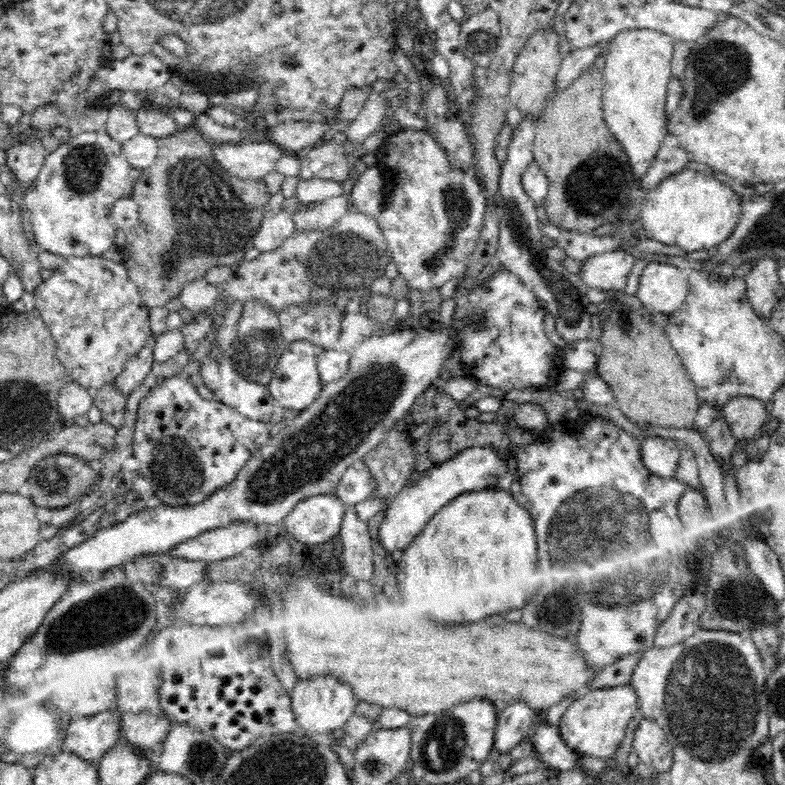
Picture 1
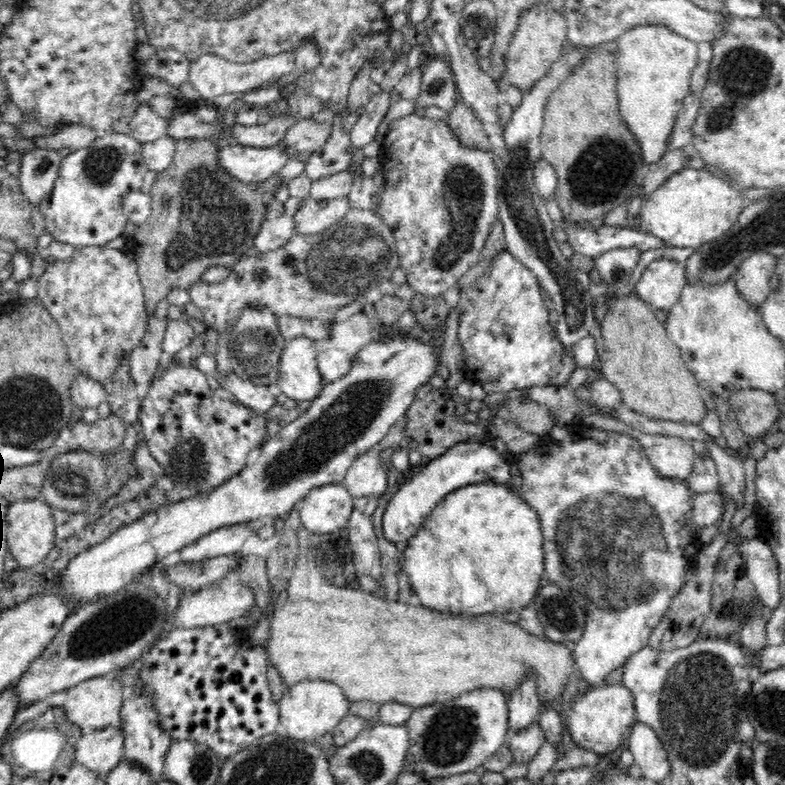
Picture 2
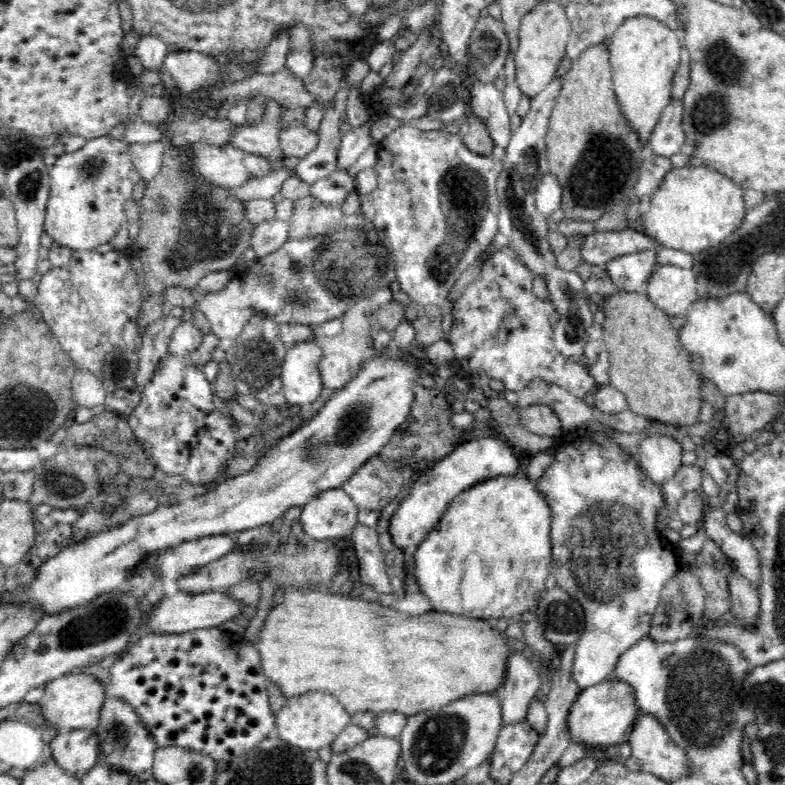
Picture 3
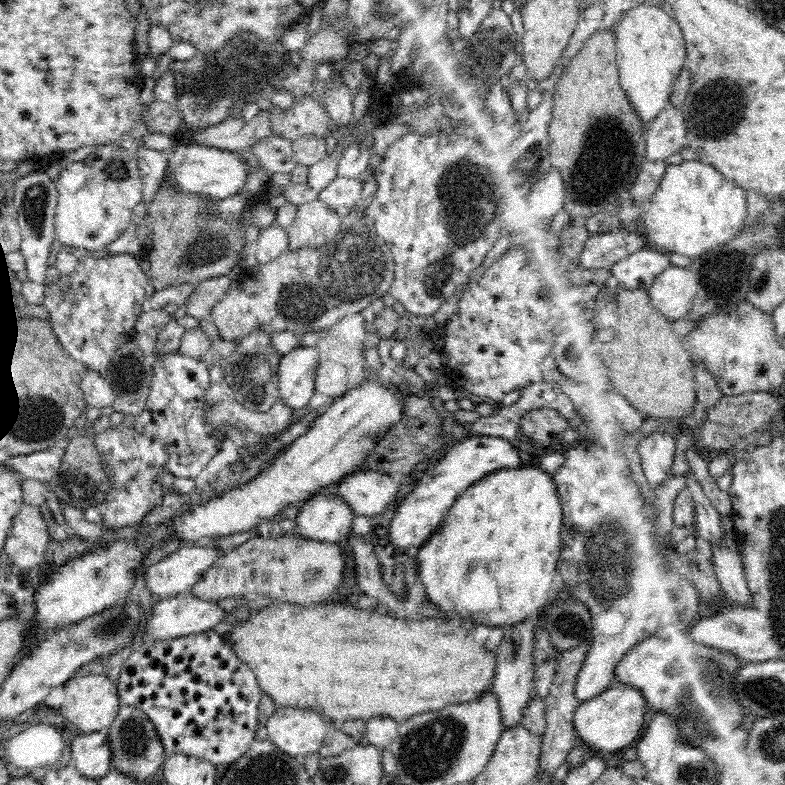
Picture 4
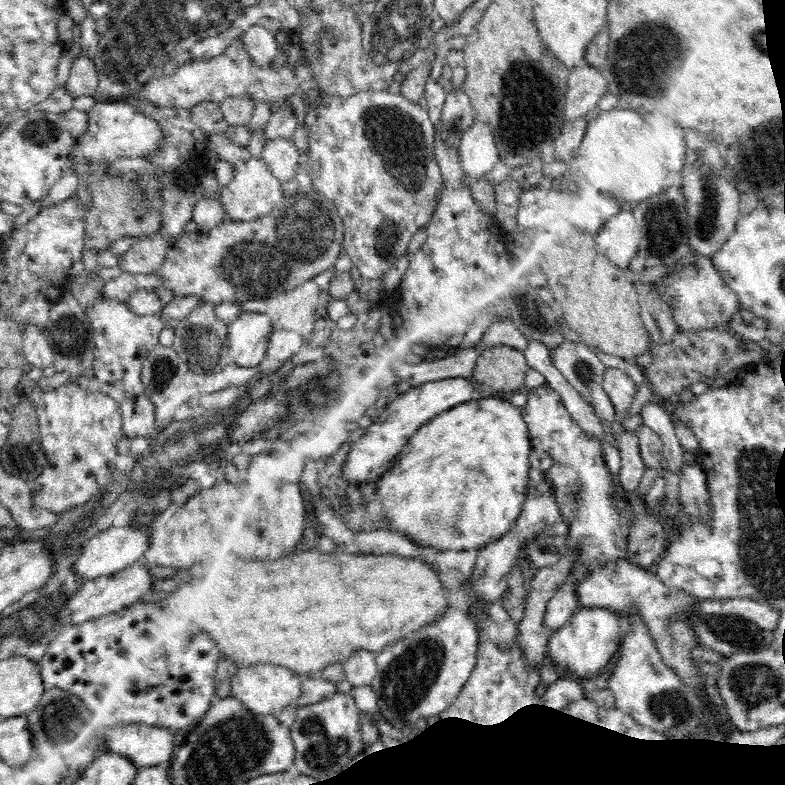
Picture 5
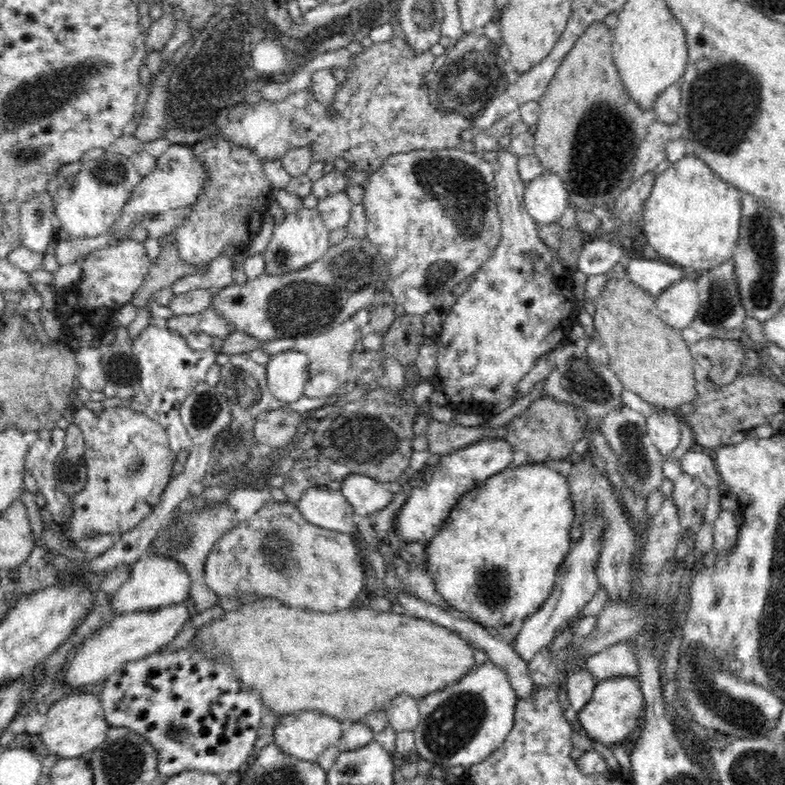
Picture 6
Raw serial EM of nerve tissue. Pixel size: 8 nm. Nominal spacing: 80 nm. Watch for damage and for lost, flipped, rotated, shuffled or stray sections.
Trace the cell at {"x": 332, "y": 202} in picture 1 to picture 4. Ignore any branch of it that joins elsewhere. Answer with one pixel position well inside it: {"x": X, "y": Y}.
{"x": 315, "y": 225}

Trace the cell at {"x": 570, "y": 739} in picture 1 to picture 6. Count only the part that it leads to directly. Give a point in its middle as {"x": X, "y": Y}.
{"x": 612, "y": 717}

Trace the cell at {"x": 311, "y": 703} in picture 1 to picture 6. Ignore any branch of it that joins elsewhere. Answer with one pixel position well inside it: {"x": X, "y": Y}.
{"x": 306, "y": 735}

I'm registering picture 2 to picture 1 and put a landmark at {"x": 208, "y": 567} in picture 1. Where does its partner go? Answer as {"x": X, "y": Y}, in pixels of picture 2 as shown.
{"x": 222, "y": 561}

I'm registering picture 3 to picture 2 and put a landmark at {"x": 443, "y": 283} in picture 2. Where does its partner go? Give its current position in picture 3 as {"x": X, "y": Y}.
{"x": 438, "y": 287}

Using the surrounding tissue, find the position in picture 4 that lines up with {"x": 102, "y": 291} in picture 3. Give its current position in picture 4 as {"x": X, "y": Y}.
{"x": 109, "y": 296}

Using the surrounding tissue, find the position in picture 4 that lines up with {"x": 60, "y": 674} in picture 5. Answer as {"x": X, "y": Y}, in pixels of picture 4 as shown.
{"x": 131, "y": 698}

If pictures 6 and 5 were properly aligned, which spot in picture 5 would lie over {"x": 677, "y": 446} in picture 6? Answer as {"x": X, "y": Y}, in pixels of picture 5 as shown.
{"x": 630, "y": 395}

